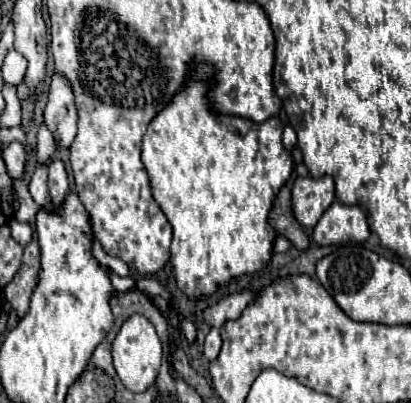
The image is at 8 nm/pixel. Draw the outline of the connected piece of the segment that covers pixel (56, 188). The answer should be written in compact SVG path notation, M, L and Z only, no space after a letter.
M51 161L49 163L49 193L55 205L61 205L69 193L67 185L67 173L61 161Z

